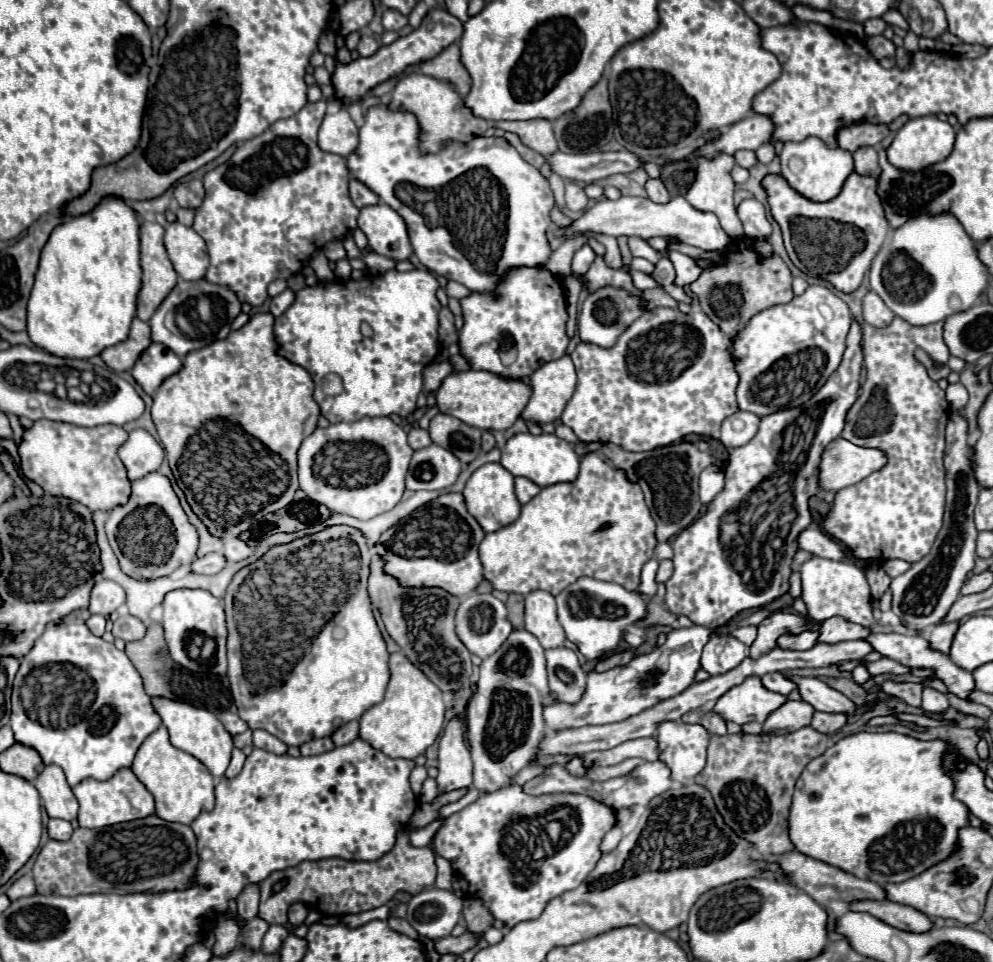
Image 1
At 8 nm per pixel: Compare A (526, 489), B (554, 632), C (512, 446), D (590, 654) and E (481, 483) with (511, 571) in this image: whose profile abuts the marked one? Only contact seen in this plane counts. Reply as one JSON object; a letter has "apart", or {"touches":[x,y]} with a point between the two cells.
{"A":{"touches":[532,497]},"B":{"touches":[540,590]},"C":{"touches":[566,482]},"D":{"touches":[600,580]},"E":{"touches":[507,524]}}

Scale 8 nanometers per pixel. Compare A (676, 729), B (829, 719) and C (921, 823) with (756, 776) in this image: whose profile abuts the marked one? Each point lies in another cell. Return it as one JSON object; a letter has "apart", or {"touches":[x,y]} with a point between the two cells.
{"A":{"touches":[706,758]},"B":{"touches":[819,732]},"C":{"touches":[792,795]}}

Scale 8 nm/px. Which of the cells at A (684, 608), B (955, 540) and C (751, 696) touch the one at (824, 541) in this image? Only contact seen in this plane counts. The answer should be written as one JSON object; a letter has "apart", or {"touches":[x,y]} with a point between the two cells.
{"A":{"touches":[802,531]},"B":"apart","C":"apart"}

